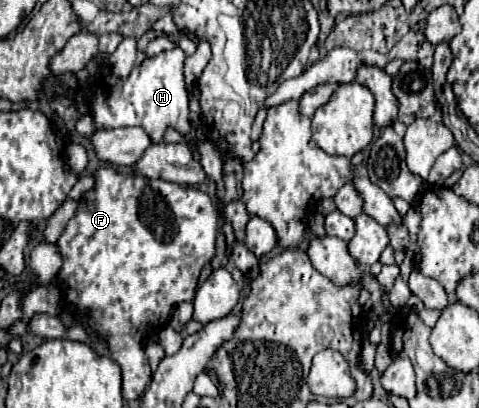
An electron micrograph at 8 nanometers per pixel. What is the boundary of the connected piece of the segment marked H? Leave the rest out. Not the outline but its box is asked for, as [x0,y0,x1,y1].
[75,46,193,144]

